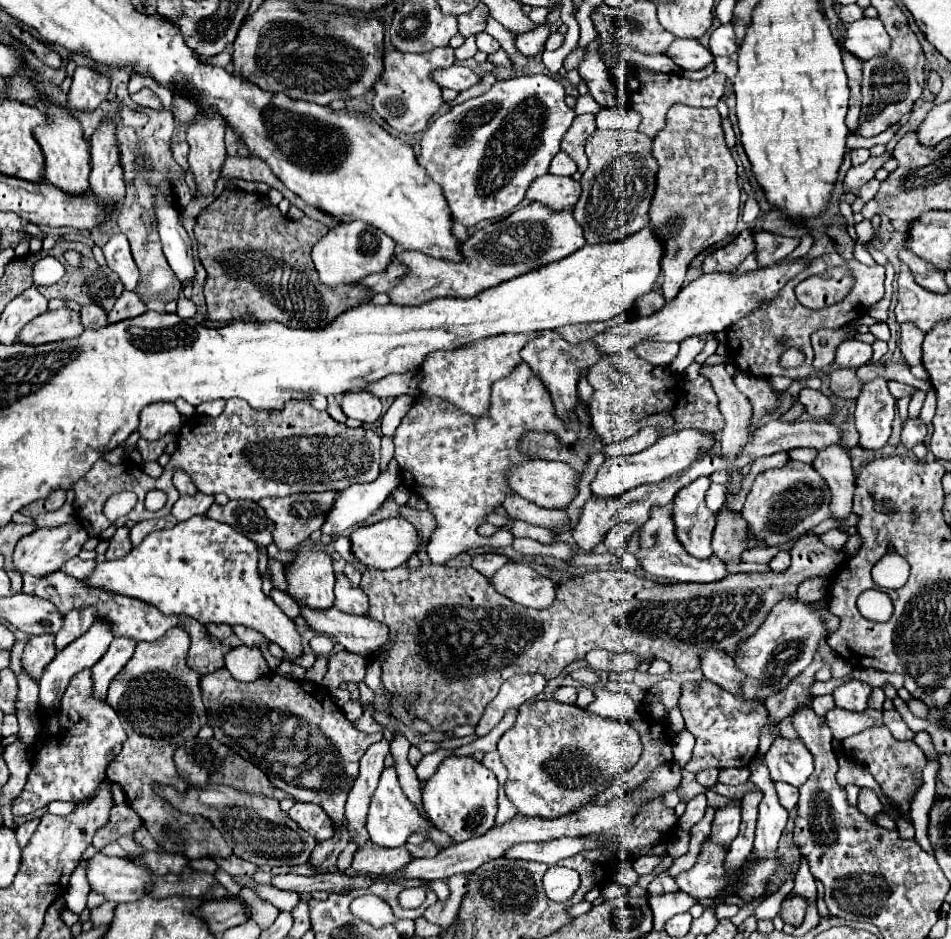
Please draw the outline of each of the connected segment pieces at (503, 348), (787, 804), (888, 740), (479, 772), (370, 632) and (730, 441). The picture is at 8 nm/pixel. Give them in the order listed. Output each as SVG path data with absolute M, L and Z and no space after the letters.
M533 331L527 335L507 333L507 335L497 335L491 339L475 341L453 351L431 353L421 365L421 371L425 373L425 377L419 385L419 391L427 393L429 397L431 395L441 397L469 415L483 415L489 407L491 383L509 375L511 369L517 367L517 363L521 363L519 351L525 347L525 343L531 339L537 339L539 335L541 335L539 331Z
M775 783L777 787L777 795L779 795L779 801L783 803L783 807L787 811L791 811L795 805L797 805L797 799L799 799L799 789L787 785L787 783Z
M885 725L871 727L871 729L865 729L865 731L857 733L857 735L851 735L847 739L843 739L841 745L843 745L847 755L855 757L859 763L865 763L869 767L871 775L879 783L879 787L881 787L883 795L887 797L887 801L895 807L895 811L903 819L911 821L911 815L909 815L911 797L923 785L923 777L915 779L915 775L911 775L911 771L923 773L923 769L927 765L925 753L913 741L897 741L897 739L893 739L893 735L889 733L889 729Z
M447 757L437 773L423 785L423 807L429 821L461 843L485 835L495 825L497 777L473 757Z
M301 603L299 607L301 617L305 619L309 629L335 637L351 653L367 657L387 641L387 627L367 617L347 615L335 607L329 607L327 611L313 611L311 607L303 607Z
M701 365L699 373L711 381L711 387L719 397L719 409L727 425L721 433L717 433L717 441L721 445L723 455L733 457L749 437L747 421L751 419L751 403L735 387L733 377L727 373L725 365Z

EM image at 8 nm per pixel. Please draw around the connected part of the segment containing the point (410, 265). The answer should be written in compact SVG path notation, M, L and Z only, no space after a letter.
M531 203L517 209L507 219L485 225L473 233L463 245L463 261L451 263L433 259L419 251L403 251L395 257L407 267L405 277L391 291L387 291L393 305L421 305L437 297L475 297L483 289L495 287L507 279L539 269L547 263L559 261L585 245L583 231L573 219L571 211L549 211L541 203Z

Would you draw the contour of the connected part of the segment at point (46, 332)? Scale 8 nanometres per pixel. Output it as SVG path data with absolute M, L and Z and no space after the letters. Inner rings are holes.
M57 309L57 311L45 311L43 315L35 317L23 331L19 331L17 343L27 345L43 345L53 341L65 341L79 337L83 333L81 317L73 309Z

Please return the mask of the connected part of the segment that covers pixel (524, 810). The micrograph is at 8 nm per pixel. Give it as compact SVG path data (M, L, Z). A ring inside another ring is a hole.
M527 701L521 705L515 725L499 739L499 753L503 765L509 771L505 783L507 797L515 803L521 815L525 817L543 817L555 819L569 813L575 813L589 803L597 793L607 789L607 783L595 783L595 771L599 777L621 777L621 773L633 769L641 757L639 733L627 721L605 719L595 713L587 713L577 705L565 705L557 701Z

